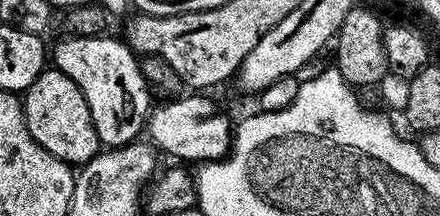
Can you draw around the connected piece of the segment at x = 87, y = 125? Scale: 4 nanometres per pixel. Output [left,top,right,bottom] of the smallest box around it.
[21,68,101,164]

